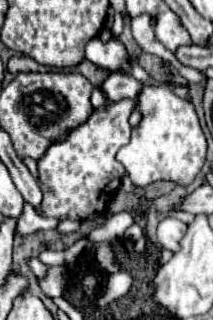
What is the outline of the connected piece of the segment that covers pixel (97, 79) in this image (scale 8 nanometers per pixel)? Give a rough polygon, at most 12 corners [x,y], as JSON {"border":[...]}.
{"border":[[89,60],[79,62],[67,72],[83,74],[95,88],[103,84],[109,70],[97,68]]}

